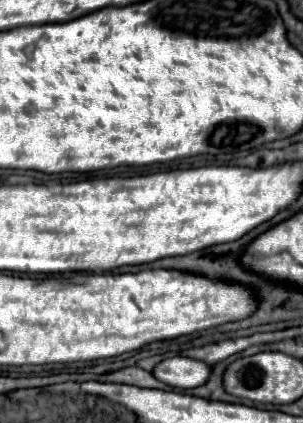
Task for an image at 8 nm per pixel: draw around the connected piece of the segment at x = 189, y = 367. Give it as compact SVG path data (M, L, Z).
M175 356L175 358L167 358L161 364L157 364L153 374L161 382L165 382L173 388L189 390L189 388L203 386L209 380L211 366L207 362L201 362L201 360Z

